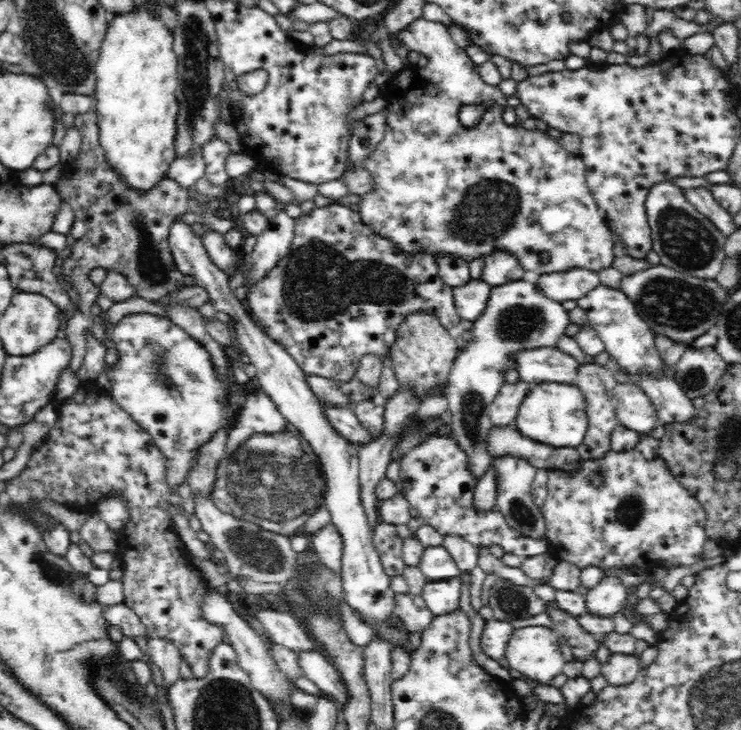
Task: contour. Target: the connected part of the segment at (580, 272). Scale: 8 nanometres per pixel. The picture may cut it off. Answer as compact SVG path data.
M586 268L541 274L535 283L546 298L560 304L567 300L578 301L600 284L598 273Z

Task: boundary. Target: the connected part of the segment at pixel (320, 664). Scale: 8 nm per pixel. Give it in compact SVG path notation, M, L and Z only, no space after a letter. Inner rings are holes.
M320 651L298 652L298 665L307 680L314 682L321 692L334 696L335 703L341 706L347 696L342 677L330 660Z

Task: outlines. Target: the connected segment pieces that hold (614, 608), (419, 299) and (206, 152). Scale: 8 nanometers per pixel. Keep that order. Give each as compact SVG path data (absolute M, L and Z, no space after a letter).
M605 576L585 595L585 608L590 614L612 619L615 614L626 608L626 598L628 587L624 586L621 579Z
M339 204L324 206L324 208L314 208L312 212L303 214L296 219L295 236L290 246L290 250L283 256L266 274L262 280L254 285L248 285L248 294L246 301L250 312L254 314L257 323L261 329L280 346L286 349L286 352L300 365L300 368L306 375L323 376L324 378L348 382L357 372L360 366L360 359L368 353L380 355L382 362L387 362L390 345L395 341L395 329L403 321L407 314L414 313L418 309L424 309L431 312L441 320L447 329L457 325L461 318L458 316L457 309L454 305L453 288L444 283L439 277L438 265L435 261L435 255L426 250L417 253L404 252L388 237L381 237L362 221L360 212L354 212L349 207Z
M217 136L201 146L201 154L206 163L205 178L215 186L222 187L228 182L229 176L225 165L230 153L232 151L228 148L228 144Z

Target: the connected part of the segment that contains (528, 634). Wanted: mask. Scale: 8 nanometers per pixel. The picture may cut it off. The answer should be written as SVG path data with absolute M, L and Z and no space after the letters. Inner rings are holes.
M526 626L514 629L505 651L510 669L518 671L524 678L538 681L540 685L549 686L555 676L562 674L567 664L562 656L559 637L551 627Z

